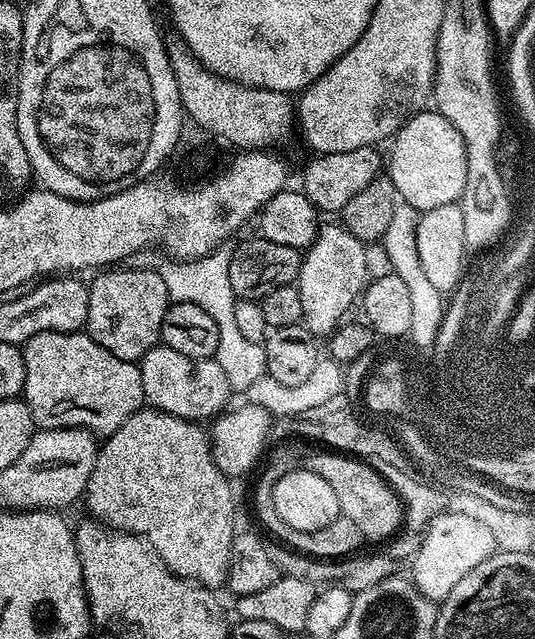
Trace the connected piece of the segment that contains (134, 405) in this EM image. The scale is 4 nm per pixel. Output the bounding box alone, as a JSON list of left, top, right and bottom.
[21,331,144,438]

